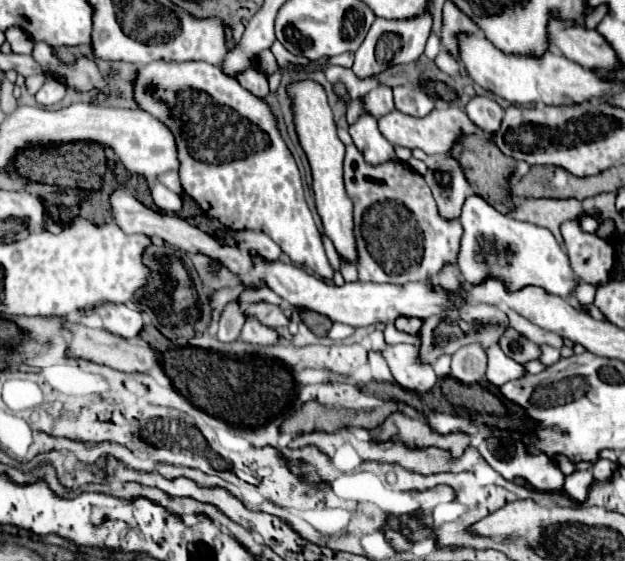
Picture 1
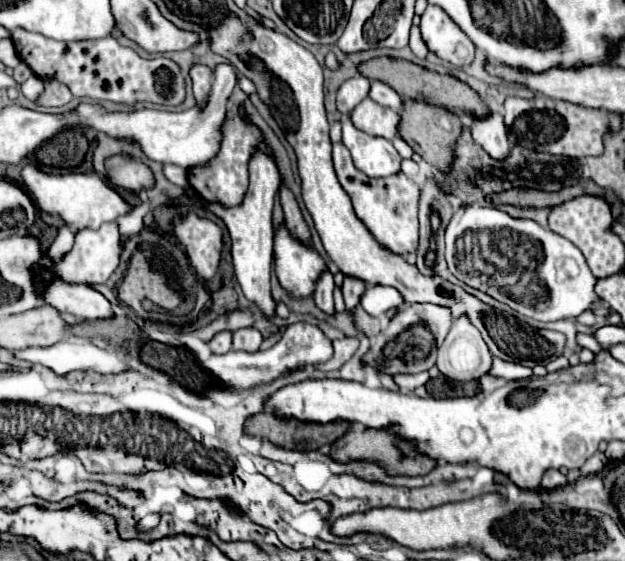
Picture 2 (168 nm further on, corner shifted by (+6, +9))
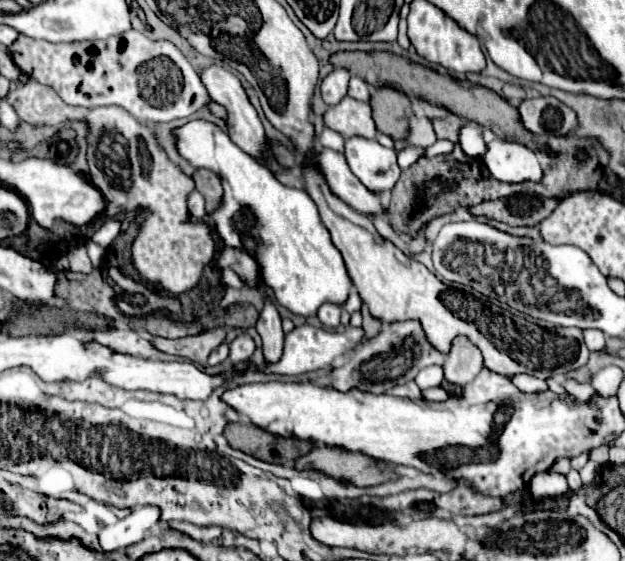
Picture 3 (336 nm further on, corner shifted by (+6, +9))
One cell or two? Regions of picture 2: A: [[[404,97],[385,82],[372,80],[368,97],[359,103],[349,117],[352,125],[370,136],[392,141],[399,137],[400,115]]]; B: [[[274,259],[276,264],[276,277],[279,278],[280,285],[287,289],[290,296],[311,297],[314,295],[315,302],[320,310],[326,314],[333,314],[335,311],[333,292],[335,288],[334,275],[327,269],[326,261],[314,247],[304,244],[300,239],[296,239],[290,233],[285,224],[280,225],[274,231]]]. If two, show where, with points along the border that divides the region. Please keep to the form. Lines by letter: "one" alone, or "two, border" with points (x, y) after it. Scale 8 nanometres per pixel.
A: two, border (367, 97), (384, 105), (400, 112)
B: two, border (326, 269), (318, 276), (315, 282), (314, 294)

